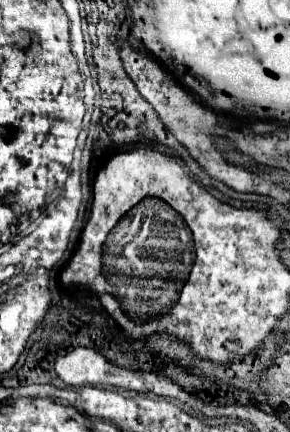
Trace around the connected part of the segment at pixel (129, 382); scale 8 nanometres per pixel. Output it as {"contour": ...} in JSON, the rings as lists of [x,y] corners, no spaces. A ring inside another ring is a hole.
{"contour":[[[76,347],[72,351],[68,351],[66,355],[60,355],[56,359],[56,373],[58,377],[68,385],[68,387],[98,387],[98,385],[110,385],[110,387],[120,387],[132,393],[154,393],[158,397],[168,397],[168,399],[176,399],[184,405],[190,407],[190,401],[194,395],[186,393],[184,389],[180,389],[178,385],[174,385],[170,379],[156,375],[156,373],[142,373],[142,371],[130,371],[130,369],[118,369],[114,365],[110,365],[98,351],[94,349],[86,349],[86,347]]]}

